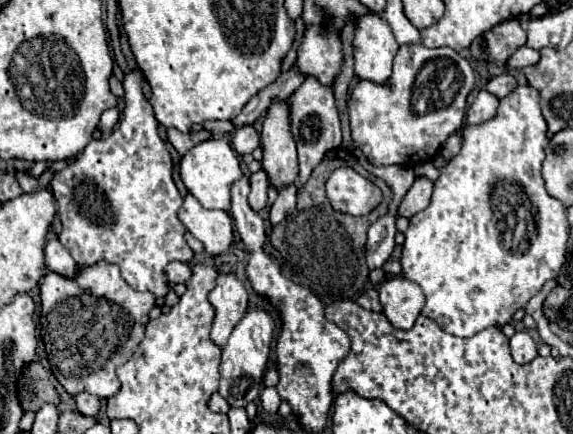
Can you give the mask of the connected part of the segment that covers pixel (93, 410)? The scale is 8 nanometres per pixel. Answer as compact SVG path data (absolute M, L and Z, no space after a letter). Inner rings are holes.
M79 393L77 397L75 397L75 401L77 401L77 409L83 413L83 415L91 415L91 417L95 417L97 413L99 413L99 409L101 409L101 399L99 397L95 397L95 395L91 395L91 393Z

